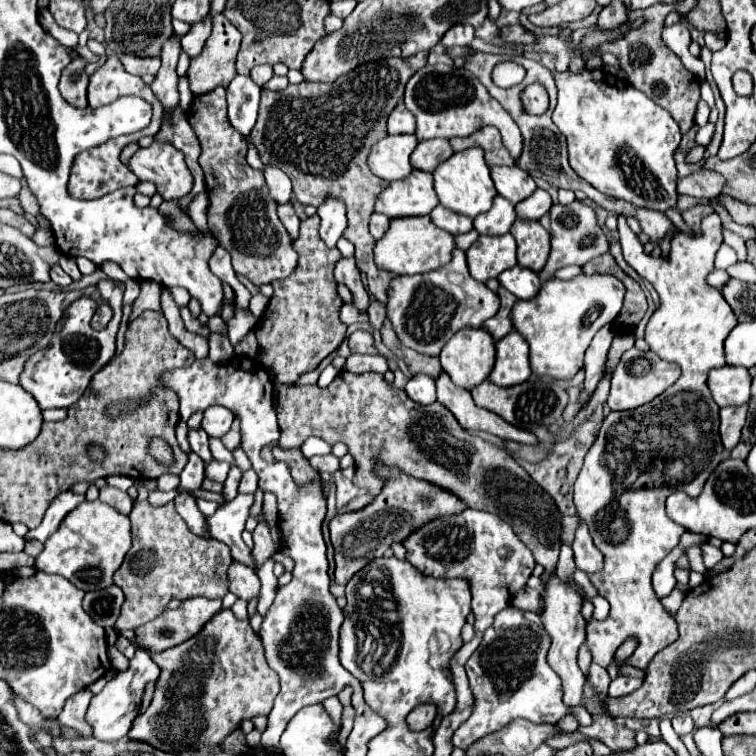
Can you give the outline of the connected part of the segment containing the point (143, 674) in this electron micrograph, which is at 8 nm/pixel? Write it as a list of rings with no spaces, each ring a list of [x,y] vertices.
[[[137,648],[137,654],[129,662],[129,668],[127,670],[115,670],[113,678],[105,684],[105,690],[101,690],[101,694],[91,698],[85,720],[93,728],[93,736],[101,742],[121,740],[131,730],[131,724],[141,710],[141,700],[143,700],[143,694],[145,694],[145,686],[151,680],[157,680],[157,678],[159,678],[159,666],[151,660],[151,654],[147,650]]]

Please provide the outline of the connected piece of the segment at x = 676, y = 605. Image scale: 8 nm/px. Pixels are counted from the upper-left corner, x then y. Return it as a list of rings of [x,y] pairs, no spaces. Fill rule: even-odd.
[[[675,588],[669,596],[661,599],[661,603],[668,612],[674,615],[680,608],[687,592]]]

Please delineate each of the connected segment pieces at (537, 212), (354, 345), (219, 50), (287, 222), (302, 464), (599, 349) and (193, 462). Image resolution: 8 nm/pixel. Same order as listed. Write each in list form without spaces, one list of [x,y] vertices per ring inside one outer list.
[[[537,188],[529,198],[521,200],[515,210],[517,210],[517,216],[519,218],[527,218],[527,220],[539,220],[543,214],[547,214],[553,206],[553,200],[549,196],[547,190],[541,190]]]
[[[357,330],[349,336],[349,348],[351,352],[359,352],[359,354],[379,354],[373,346],[373,336],[365,330]]]
[[[215,16],[213,18],[213,32],[207,38],[203,52],[195,58],[191,58],[191,66],[189,66],[189,86],[193,96],[201,96],[207,94],[211,90],[215,90],[217,86],[229,86],[229,82],[233,80],[235,72],[235,58],[239,52],[239,44],[241,44],[241,32],[225,18],[225,16]]]
[[[287,202],[287,204],[279,204],[279,206],[277,206],[277,214],[279,214],[283,226],[287,228],[291,240],[295,240],[297,234],[299,234],[299,218],[297,218],[297,214],[295,214],[291,202]]]
[[[279,446],[273,448],[275,460],[283,460],[291,468],[291,476],[295,482],[311,482],[313,478],[319,478],[319,474],[311,468],[309,460],[301,454],[301,450],[283,450]]]
[[[611,324],[603,326],[591,346],[587,348],[587,354],[585,354],[585,390],[581,394],[581,402],[591,396],[591,392],[597,388],[599,380],[603,378],[603,368],[605,368],[605,362],[607,362],[607,352],[609,352],[609,346],[611,346],[611,340],[613,340],[613,332],[611,332]]]
[[[191,452],[189,462],[185,464],[185,468],[183,468],[183,472],[179,476],[181,476],[181,484],[179,484],[181,488],[199,490],[203,478],[205,478],[205,462],[195,452]]]

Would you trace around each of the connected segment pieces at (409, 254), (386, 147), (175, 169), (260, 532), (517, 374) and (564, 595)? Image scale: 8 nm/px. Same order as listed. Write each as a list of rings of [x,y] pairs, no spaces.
[[[429,216],[425,218],[395,218],[387,234],[375,244],[375,262],[395,274],[419,274],[445,266],[455,250],[455,236],[437,228]]]
[[[407,134],[385,136],[373,146],[371,156],[367,160],[371,172],[389,182],[407,178],[413,172],[409,156],[415,150],[415,146],[417,146],[415,136],[407,136]]]
[[[157,140],[149,148],[139,148],[129,160],[129,170],[141,180],[153,182],[163,200],[179,200],[193,186],[183,154],[169,142]]]
[[[259,512],[257,516],[257,528],[253,532],[253,540],[255,540],[255,546],[253,546],[253,558],[257,560],[257,564],[261,566],[271,554],[273,554],[273,540],[271,540],[271,534],[269,534],[269,524],[263,516],[263,512]]]
[[[511,330],[503,340],[497,342],[497,362],[489,374],[489,380],[507,388],[525,382],[529,376],[529,346],[517,330]]]
[[[551,574],[545,584],[545,590],[543,590],[543,602],[545,602],[545,608],[541,612],[541,620],[543,620],[547,634],[551,636],[551,648],[547,654],[547,662],[557,672],[557,676],[563,680],[565,706],[575,708],[581,704],[583,684],[585,684],[585,674],[577,666],[577,650],[585,642],[585,626],[587,626],[587,622],[583,620],[583,616],[579,612],[583,600],[577,596],[577,592],[571,586],[559,582],[559,578],[555,574]]]

